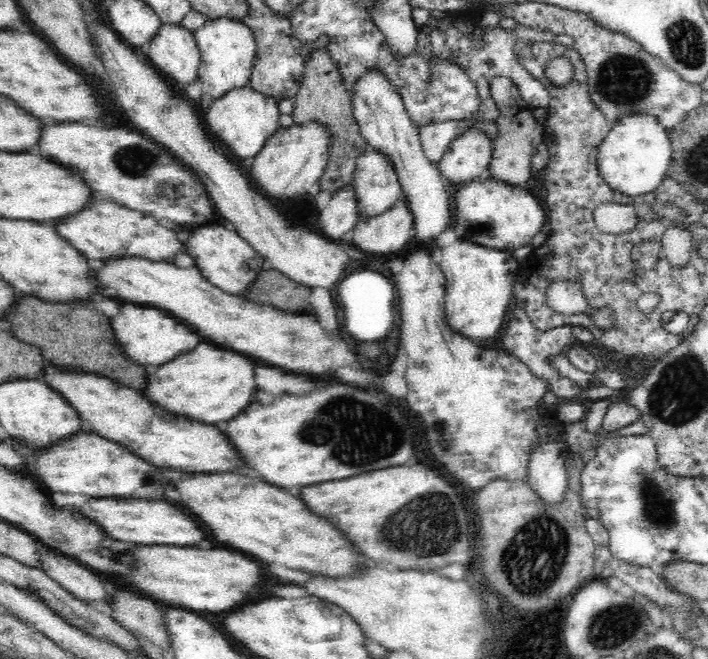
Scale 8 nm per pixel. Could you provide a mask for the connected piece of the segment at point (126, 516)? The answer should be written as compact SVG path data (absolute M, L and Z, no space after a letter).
M98 498L98 500L88 500L81 506L74 506L72 509L82 508L82 515L97 521L97 524L104 526L106 532L110 532L112 539L122 544L131 545L162 545L176 544L180 546L192 546L194 542L200 542L206 538L206 532L200 530L200 524L190 518L182 508L176 508L174 504L168 504L164 500L154 499L128 499L128 500L108 500L108 498Z

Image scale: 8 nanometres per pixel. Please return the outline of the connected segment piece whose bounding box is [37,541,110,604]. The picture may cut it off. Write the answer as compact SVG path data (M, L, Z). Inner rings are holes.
M39 541L37 546L39 567L74 598L84 603L100 600L110 604L110 599L106 599L106 584L92 569L89 570L66 554L49 551Z

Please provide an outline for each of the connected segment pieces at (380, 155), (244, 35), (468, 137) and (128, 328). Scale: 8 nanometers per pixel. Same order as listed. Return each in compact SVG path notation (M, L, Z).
M370 144L358 156L353 174L360 217L383 212L404 196L397 168L386 153Z
M220 16L207 20L194 32L198 48L201 51L201 62L197 78L203 83L202 92L208 94L210 100L226 93L228 89L248 86L251 68L257 56L257 44L253 29L242 19Z
M468 128L451 140L438 161L438 171L450 184L470 182L490 173L494 139L484 129Z
M124 303L118 314L110 317L109 321L125 355L129 356L130 360L137 361L137 364L144 364L151 369L192 351L202 340L200 333L162 309Z

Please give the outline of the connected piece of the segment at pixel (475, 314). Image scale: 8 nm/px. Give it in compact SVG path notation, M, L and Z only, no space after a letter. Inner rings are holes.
M455 240L454 244L442 246L441 269L446 279L443 320L450 330L468 339L494 338L502 328L506 312L512 307L518 261L509 252Z

